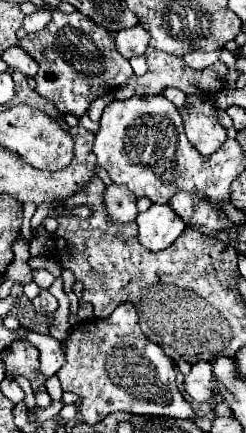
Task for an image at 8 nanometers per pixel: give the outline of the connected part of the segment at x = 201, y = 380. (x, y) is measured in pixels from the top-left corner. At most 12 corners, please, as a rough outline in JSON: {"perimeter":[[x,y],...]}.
{"perimeter":[[192,365],[184,391],[198,403],[212,401],[212,365]]}

